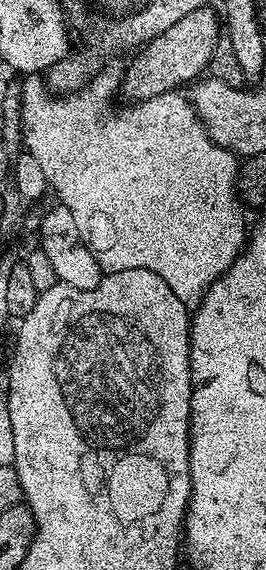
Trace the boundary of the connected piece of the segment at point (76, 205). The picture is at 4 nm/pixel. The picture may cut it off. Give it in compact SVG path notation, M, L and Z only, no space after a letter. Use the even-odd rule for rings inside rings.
M106 69L96 72L86 84L66 95L52 95L42 76L28 76L21 85L22 148L31 153L33 159L37 159L37 163L41 166L41 171L45 171L48 186L53 190L53 193L55 189L56 195L59 196L57 197L58 204L64 205L73 213L84 247L95 257L96 263L100 265L103 271L116 273L126 269L148 269L161 275L161 279L165 279L165 283L169 283L173 295L177 295L177 299L181 299L181 303L185 303L189 307L200 305L207 293L207 288L237 260L243 246L247 244L249 221L247 225L247 217L243 214L245 206L235 191L235 180L239 174L240 162L234 152L211 141L207 134L207 127L195 113L195 106L184 94L182 97L182 92L172 91L165 95L157 95L148 101L132 104L127 107L131 109L123 109L120 113L107 113L111 109L111 100L114 99L115 93L117 97L120 92L121 77L118 72L115 74L113 70Z

